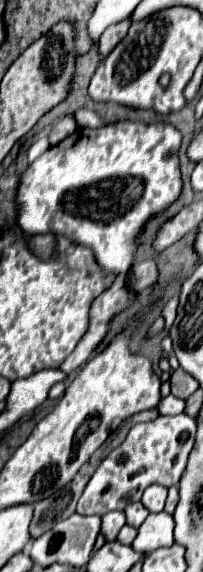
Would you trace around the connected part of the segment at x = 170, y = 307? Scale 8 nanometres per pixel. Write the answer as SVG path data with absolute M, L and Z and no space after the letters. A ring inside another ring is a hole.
M172 296L172 298L166 302L164 310L162 310L162 316L164 316L164 320L166 320L166 328L170 328L172 322L174 322L174 318L176 318L176 306L178 306L178 296Z

